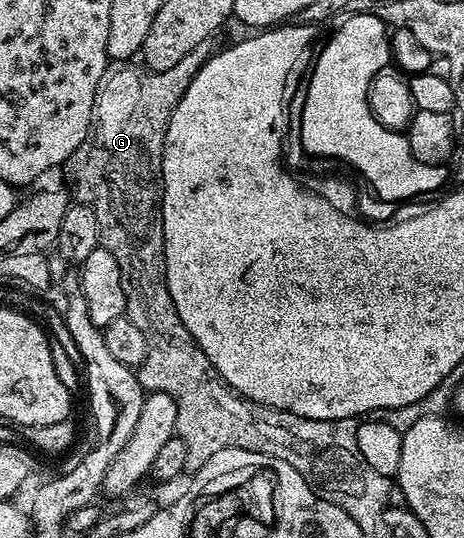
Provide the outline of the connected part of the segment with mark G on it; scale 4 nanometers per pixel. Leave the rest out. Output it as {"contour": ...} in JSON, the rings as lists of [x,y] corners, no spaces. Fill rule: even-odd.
{"contour":[[[192,50],[175,68],[167,68],[163,72],[154,74],[148,68],[136,70],[133,64],[117,64],[106,69],[104,78],[97,85],[95,100],[93,101],[93,125],[89,137],[79,144],[79,148],[69,158],[69,182],[73,185],[71,194],[78,203],[92,206],[95,220],[99,220],[101,229],[100,245],[105,247],[119,264],[119,272],[123,276],[125,285],[125,305],[127,316],[143,331],[149,339],[149,354],[145,363],[139,367],[141,388],[146,392],[167,392],[177,405],[177,432],[176,437],[187,444],[186,471],[194,472],[209,456],[221,448],[245,448],[250,452],[270,454],[279,460],[285,460],[308,480],[309,485],[329,500],[337,498],[337,494],[349,494],[345,490],[345,474],[337,470],[337,462],[349,462],[349,458],[357,458],[359,448],[353,450],[353,441],[356,440],[358,419],[340,418],[339,420],[311,420],[303,416],[295,416],[286,410],[264,406],[252,402],[238,394],[227,383],[221,386],[217,382],[219,372],[212,366],[211,360],[198,350],[193,338],[183,328],[179,316],[173,307],[171,296],[167,292],[165,283],[165,241],[163,240],[163,224],[161,223],[161,149],[167,136],[167,128],[183,92],[191,84],[191,80],[199,72],[203,61],[201,50]],[[193,358],[193,374],[189,370],[173,370],[168,374],[165,371],[165,362],[177,366],[180,362],[189,362]]]}

